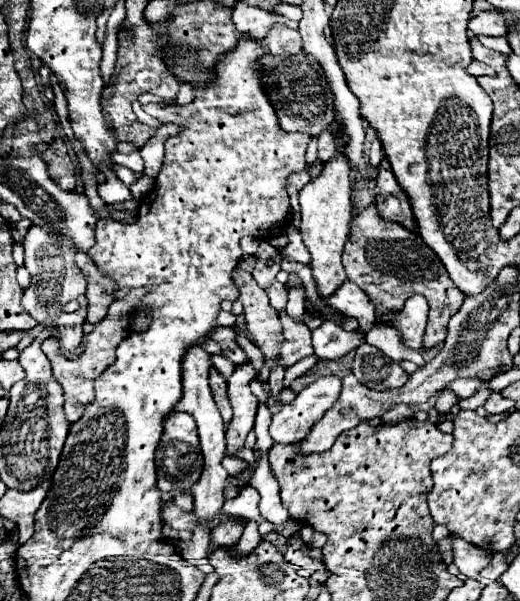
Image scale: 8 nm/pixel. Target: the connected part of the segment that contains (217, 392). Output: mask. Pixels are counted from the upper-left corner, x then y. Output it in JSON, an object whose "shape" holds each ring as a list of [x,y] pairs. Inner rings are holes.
{"shape":[[[211,367],[211,371],[209,371],[209,383],[211,383],[211,391],[213,391],[213,397],[215,397],[217,409],[219,409],[221,417],[223,417],[225,427],[227,427],[229,421],[231,421],[231,405],[229,405],[229,399],[227,399],[225,377],[215,367]]]}

